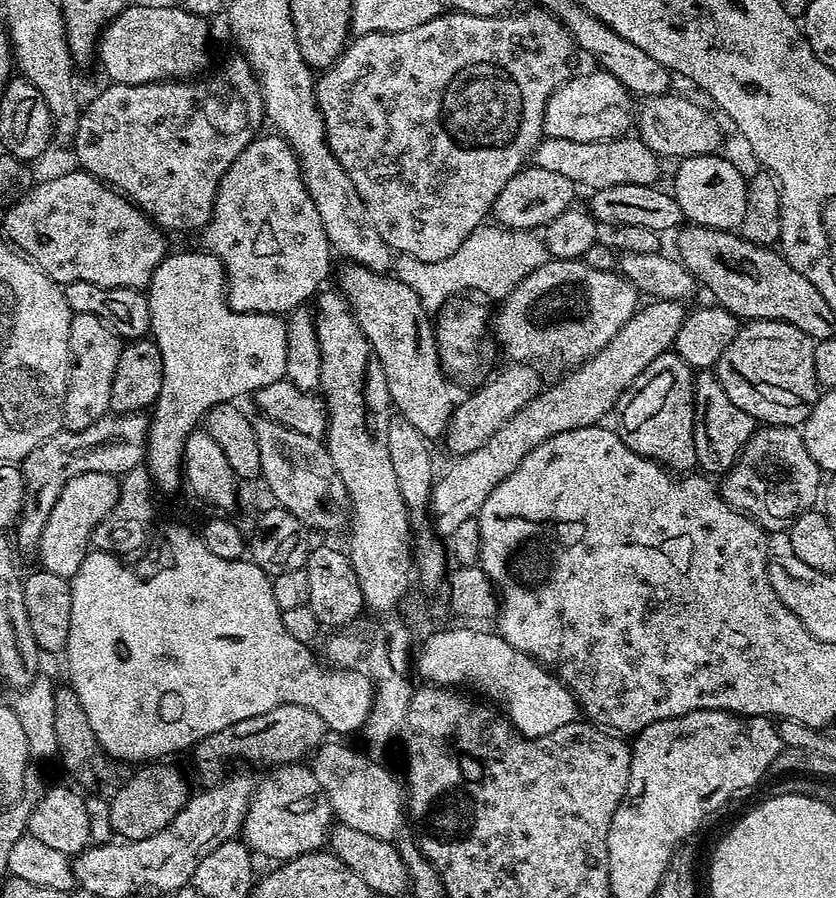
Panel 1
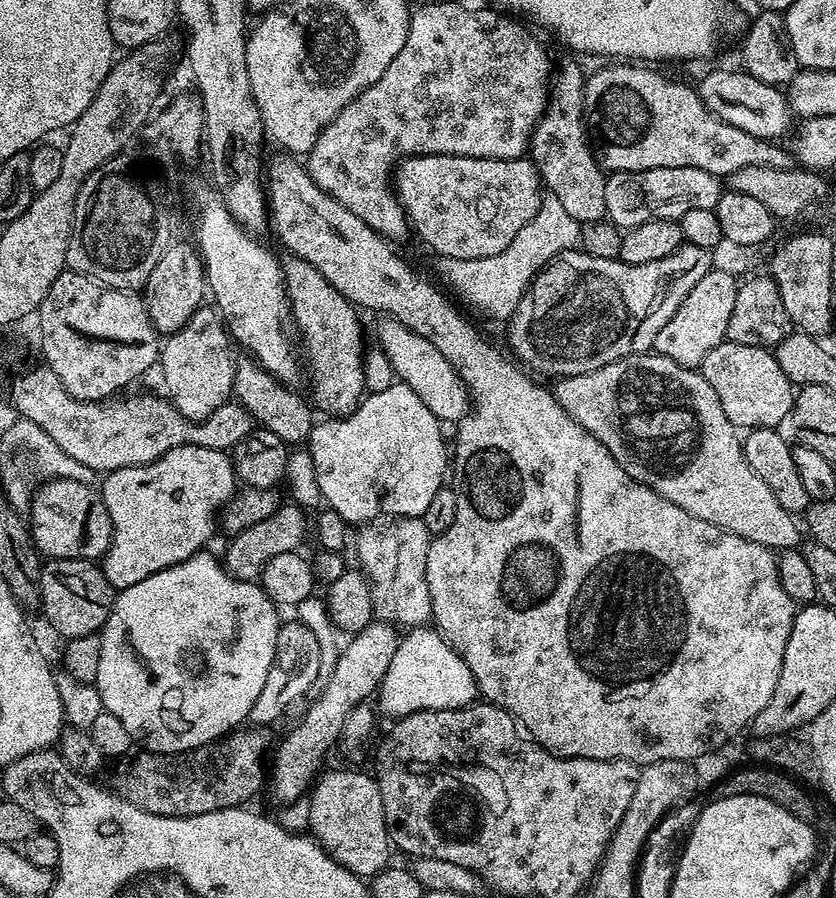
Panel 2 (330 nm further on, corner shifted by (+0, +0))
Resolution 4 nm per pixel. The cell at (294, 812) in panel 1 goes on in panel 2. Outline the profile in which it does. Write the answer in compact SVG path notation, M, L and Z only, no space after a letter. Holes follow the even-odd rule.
M336 768L333 772L325 771L315 781L310 795L308 828L315 838L342 866L346 866L355 876L371 878L377 876L382 869L389 867L388 860L394 853L394 845L388 838L386 814L382 806L382 794L376 785L375 775L364 772L351 772L348 768Z

